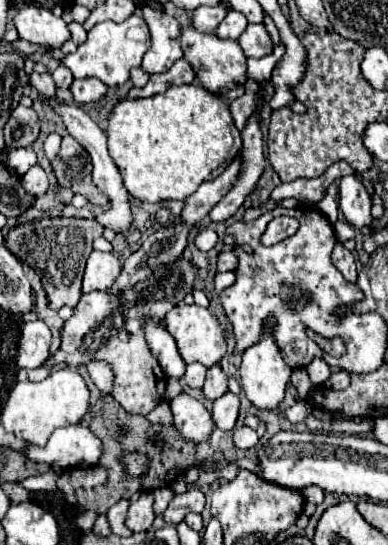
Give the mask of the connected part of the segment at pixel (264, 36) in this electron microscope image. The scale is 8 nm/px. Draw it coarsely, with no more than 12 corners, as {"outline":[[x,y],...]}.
{"outline":[[248,25],[238,43],[246,57],[274,49],[264,25]]}

